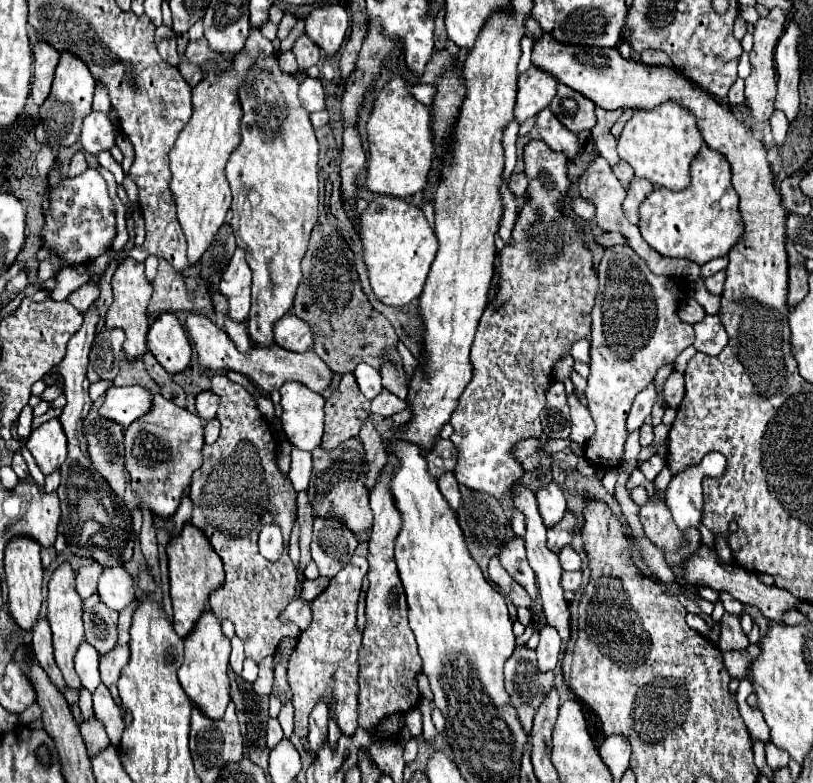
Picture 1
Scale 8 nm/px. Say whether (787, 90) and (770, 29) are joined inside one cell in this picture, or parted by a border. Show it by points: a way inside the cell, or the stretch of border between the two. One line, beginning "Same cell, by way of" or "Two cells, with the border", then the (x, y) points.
Two cells, with the border (775, 110), (773, 106), (776, 92), (775, 82), (777, 81), (775, 50), (780, 37), (785, 33), (788, 21)

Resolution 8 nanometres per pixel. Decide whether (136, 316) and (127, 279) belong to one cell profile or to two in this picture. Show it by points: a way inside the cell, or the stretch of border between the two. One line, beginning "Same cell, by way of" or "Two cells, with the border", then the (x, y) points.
Same cell, by way of (132, 298)

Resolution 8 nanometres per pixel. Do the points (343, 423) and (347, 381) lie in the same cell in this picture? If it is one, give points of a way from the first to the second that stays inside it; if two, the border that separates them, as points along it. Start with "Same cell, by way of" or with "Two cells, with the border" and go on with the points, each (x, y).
Same cell, by way of (341, 402)

